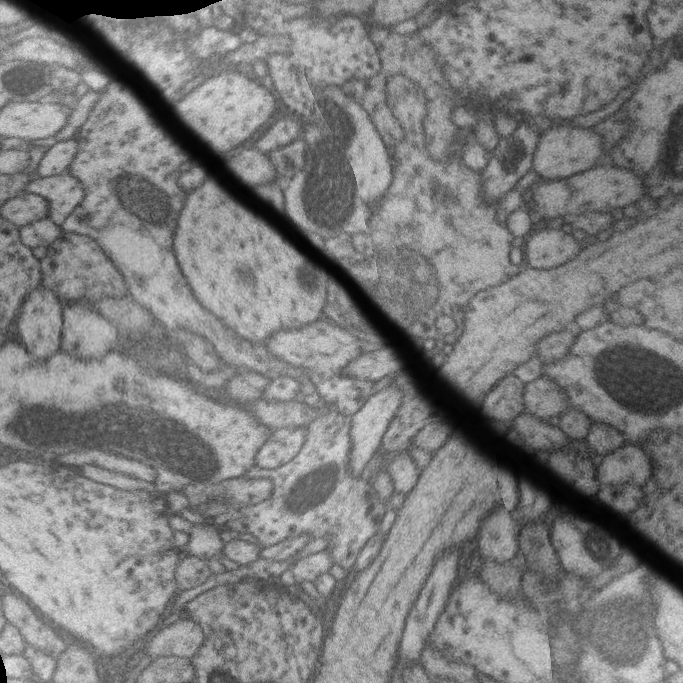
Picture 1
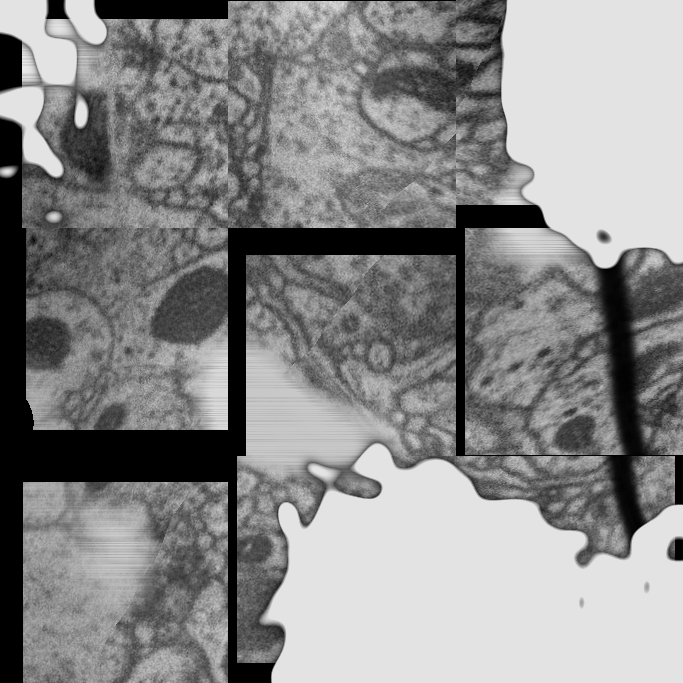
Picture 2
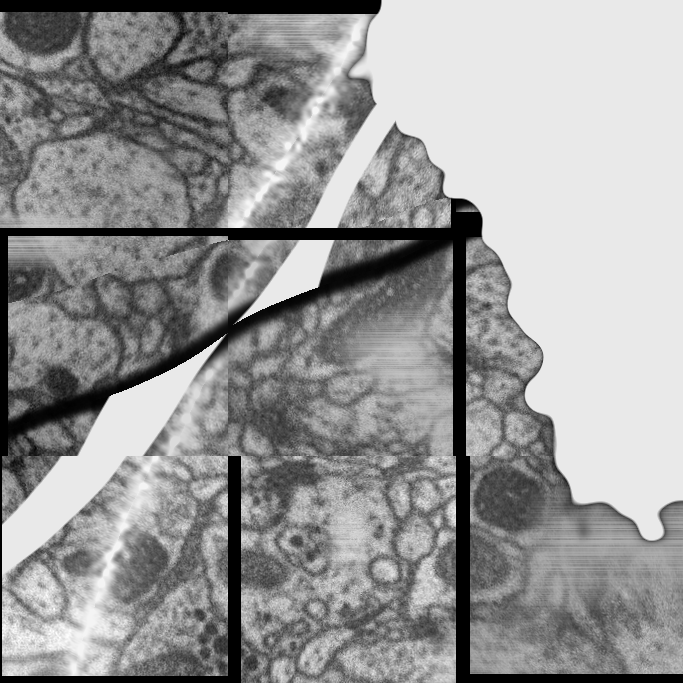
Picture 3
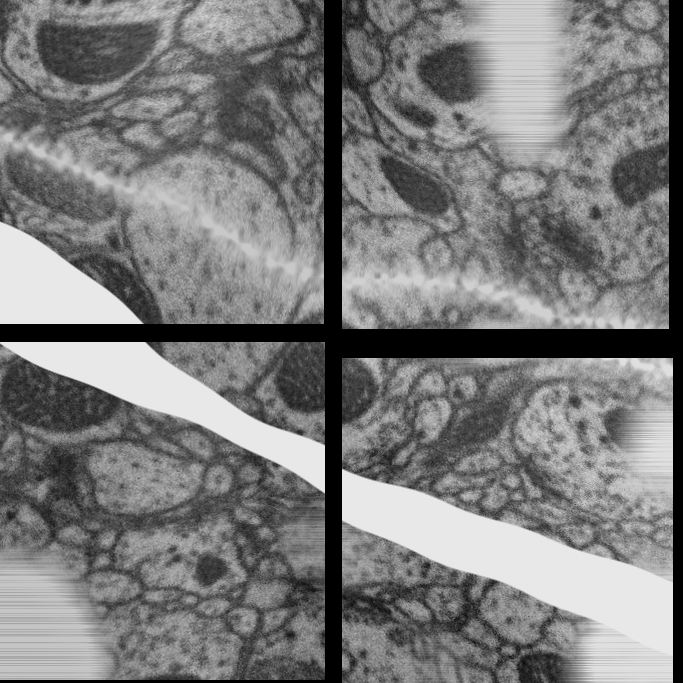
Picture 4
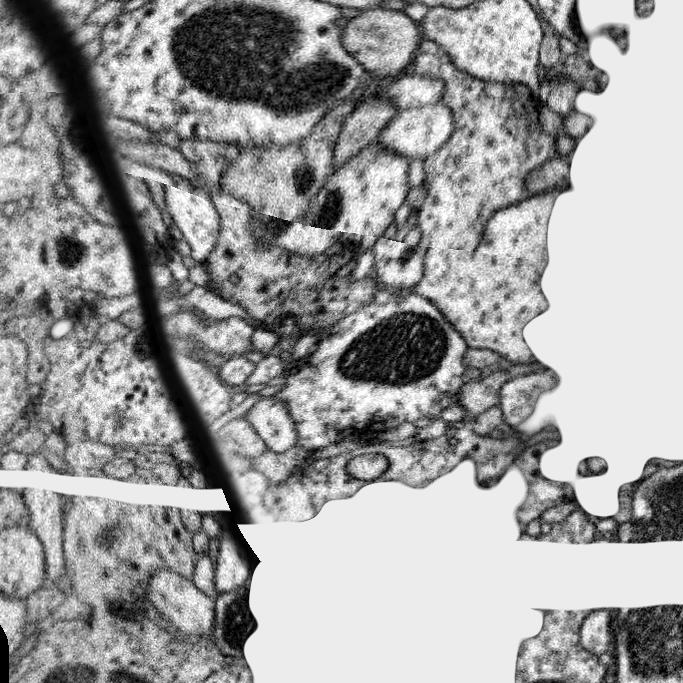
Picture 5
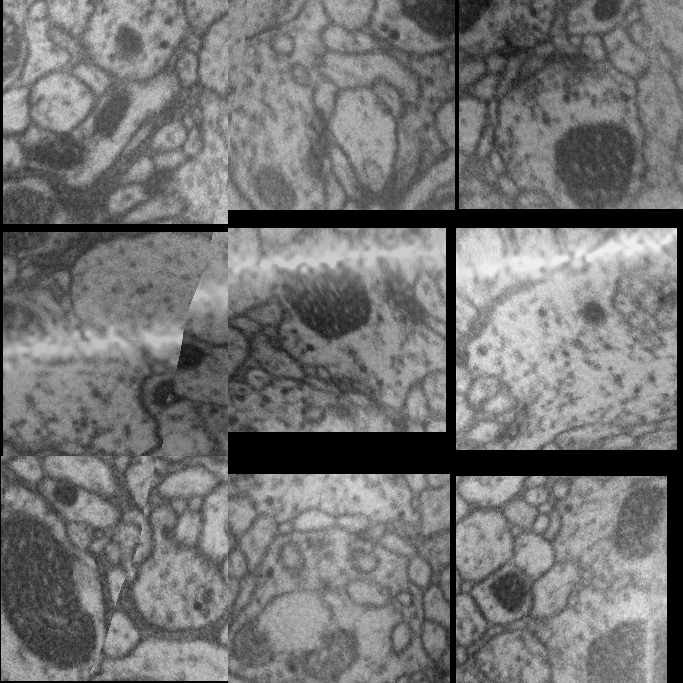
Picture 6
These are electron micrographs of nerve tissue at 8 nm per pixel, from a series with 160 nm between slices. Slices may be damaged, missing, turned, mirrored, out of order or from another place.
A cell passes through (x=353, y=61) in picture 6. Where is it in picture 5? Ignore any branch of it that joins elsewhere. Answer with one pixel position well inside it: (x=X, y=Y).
(x=425, y=131)

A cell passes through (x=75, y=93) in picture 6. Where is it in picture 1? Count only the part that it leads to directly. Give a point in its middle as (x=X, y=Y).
(x=26, y=121)

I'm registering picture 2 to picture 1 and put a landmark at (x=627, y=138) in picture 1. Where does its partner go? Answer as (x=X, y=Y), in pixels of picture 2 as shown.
(x=172, y=118)

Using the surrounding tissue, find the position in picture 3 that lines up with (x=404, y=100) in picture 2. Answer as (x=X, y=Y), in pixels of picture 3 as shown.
(x=268, y=112)

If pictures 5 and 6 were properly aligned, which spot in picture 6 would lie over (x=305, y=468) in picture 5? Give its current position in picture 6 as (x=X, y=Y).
(x=397, y=417)

